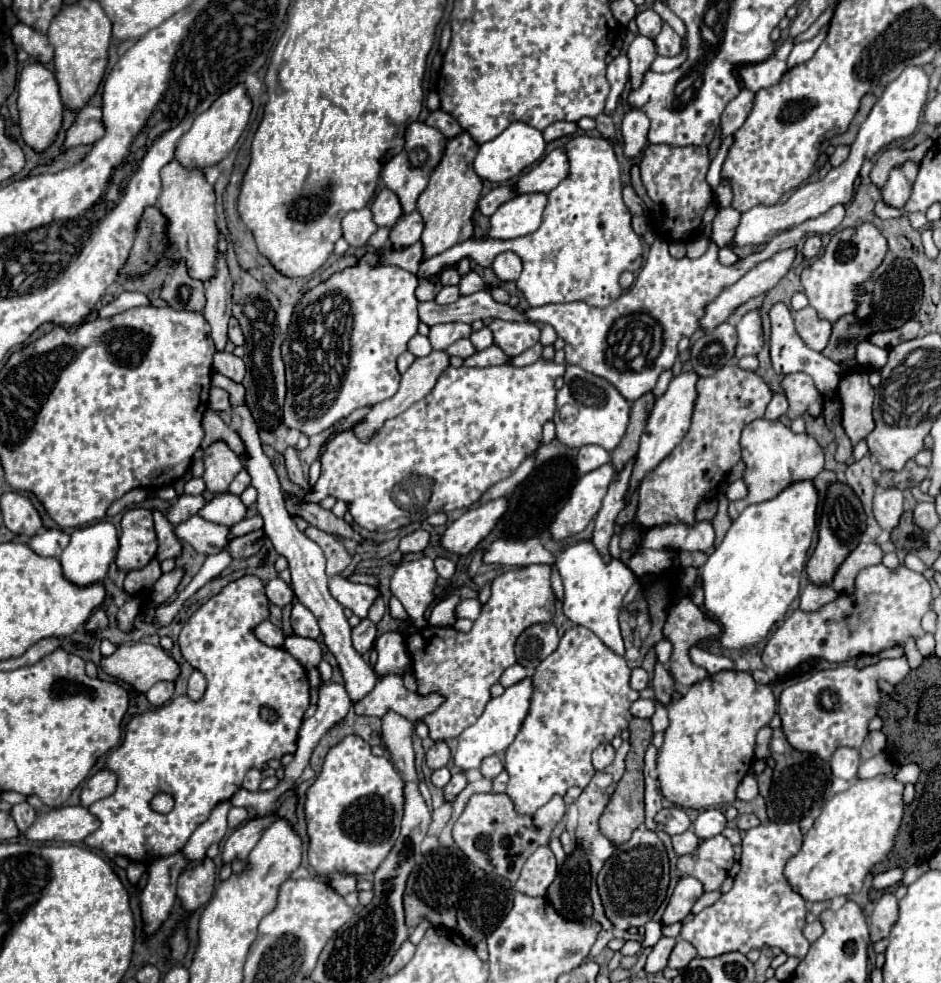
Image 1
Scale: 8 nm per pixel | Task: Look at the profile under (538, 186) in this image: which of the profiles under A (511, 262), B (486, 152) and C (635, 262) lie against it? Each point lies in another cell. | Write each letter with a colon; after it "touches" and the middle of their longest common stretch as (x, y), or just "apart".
A: apart
B: touches (528, 168)
C: touches (567, 171)

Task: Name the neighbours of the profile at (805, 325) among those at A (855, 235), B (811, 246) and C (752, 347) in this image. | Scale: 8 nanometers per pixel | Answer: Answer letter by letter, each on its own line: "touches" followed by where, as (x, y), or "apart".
A: touches (818, 316)
B: apart
C: apart

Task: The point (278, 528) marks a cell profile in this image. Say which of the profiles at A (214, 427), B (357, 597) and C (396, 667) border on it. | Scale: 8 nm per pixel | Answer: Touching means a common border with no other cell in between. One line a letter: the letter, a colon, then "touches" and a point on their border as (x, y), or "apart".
A: touches (244, 445)
B: touches (333, 596)
C: touches (374, 673)

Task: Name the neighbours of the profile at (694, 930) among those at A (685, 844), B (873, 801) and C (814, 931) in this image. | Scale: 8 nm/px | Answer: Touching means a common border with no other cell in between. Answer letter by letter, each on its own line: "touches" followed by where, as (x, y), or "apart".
A: apart
B: touches (787, 878)
C: touches (802, 933)

